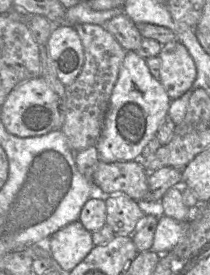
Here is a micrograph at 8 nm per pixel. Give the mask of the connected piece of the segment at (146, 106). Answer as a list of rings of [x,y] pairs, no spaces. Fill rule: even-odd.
[[[127,51],[113,88],[101,136],[95,145],[99,160],[106,163],[139,160],[146,144],[156,136],[157,131],[168,116],[171,99],[159,80],[150,73],[146,60],[135,51]]]

